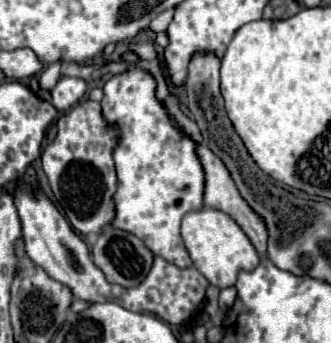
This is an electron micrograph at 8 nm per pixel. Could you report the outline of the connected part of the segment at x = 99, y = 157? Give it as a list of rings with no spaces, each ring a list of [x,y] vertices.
[[[81,101],[67,113],[59,115],[57,119],[57,137],[51,145],[47,145],[41,153],[43,171],[49,179],[51,191],[55,195],[55,201],[67,215],[73,229],[77,229],[81,235],[101,233],[107,225],[115,219],[115,207],[113,207],[113,195],[117,191],[117,175],[115,175],[115,163],[113,163],[113,147],[121,143],[121,133],[117,125],[109,125],[109,121],[101,115],[101,103],[97,101]]]

